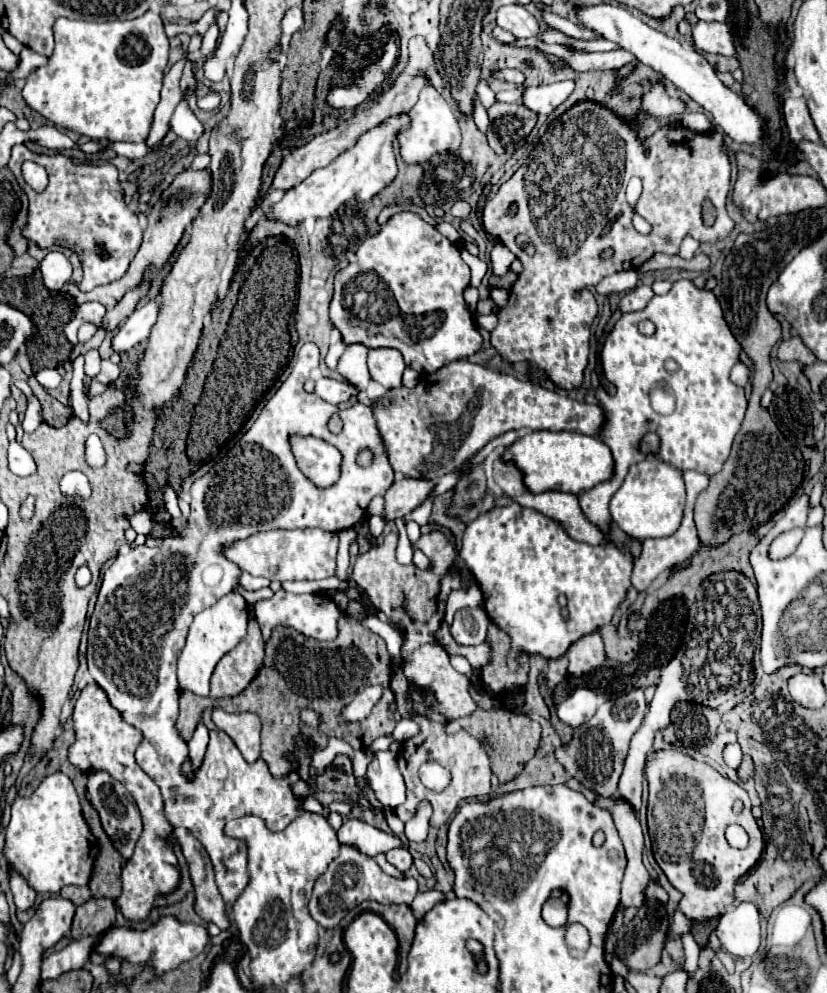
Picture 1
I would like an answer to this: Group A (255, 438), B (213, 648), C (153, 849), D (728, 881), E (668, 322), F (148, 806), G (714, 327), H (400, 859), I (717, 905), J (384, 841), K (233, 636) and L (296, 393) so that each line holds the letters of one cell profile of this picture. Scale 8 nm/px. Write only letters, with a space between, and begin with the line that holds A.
A L
B K
C F
D I
E G
H
J

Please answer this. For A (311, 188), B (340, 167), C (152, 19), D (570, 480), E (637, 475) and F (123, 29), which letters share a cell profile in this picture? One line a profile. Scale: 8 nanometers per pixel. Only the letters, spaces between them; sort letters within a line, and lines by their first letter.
A B
C F
D
E

